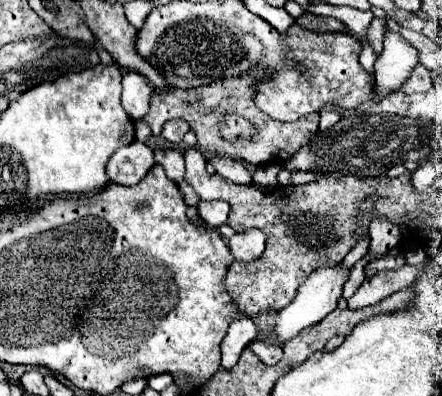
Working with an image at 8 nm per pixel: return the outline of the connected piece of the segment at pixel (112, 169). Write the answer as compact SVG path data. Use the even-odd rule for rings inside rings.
M133 140L127 146L121 146L109 160L107 160L107 178L109 182L133 186L137 184L151 168L153 168L153 150L139 140Z

